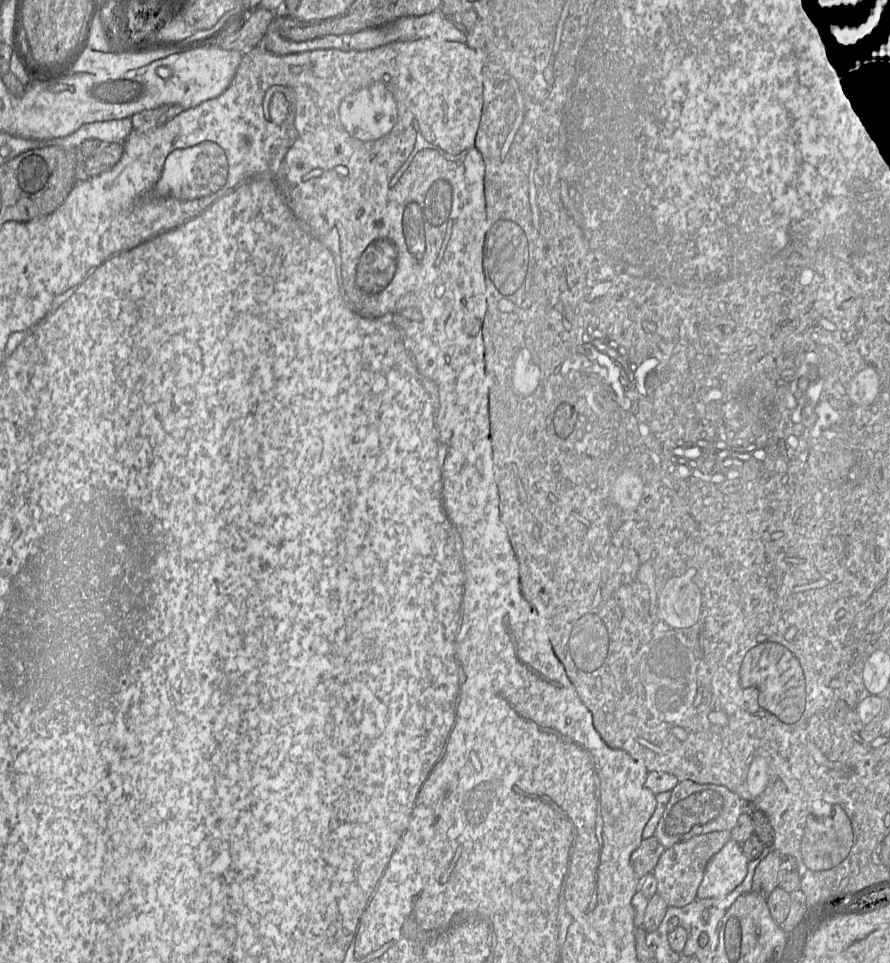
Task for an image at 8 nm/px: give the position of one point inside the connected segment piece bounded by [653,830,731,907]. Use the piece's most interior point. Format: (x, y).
(679, 872)

